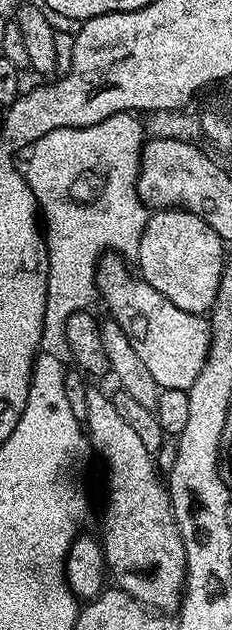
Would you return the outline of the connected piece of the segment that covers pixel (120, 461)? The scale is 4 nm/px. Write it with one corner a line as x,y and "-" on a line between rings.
89,387
86,391
86,411
88,419
86,422
86,432
88,435
88,444
104,460
104,537
102,536
102,548
104,551
104,559
106,562
107,572
110,574
117,586
125,589
134,599
141,601
143,605
148,606
153,611
159,611
161,614
179,610
180,599
184,596
184,580
186,579
186,549
182,547
182,535
178,531
178,523
174,519
174,511
172,510
172,500
168,498
168,490
165,482
156,474
156,465
154,455
150,451
146,451
146,447
142,447
142,439
131,427
126,424
122,415
118,415
118,407
114,407
111,396
100,389

